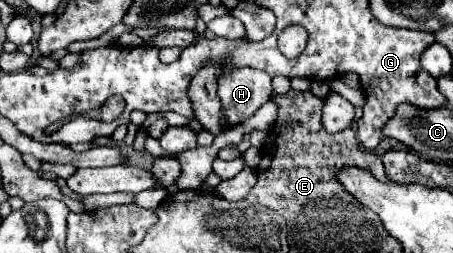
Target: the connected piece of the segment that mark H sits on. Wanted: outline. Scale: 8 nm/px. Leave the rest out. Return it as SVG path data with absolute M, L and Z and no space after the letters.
M237 68L217 80L217 94L223 106L223 126L235 128L251 118L271 98L271 76L255 68Z

